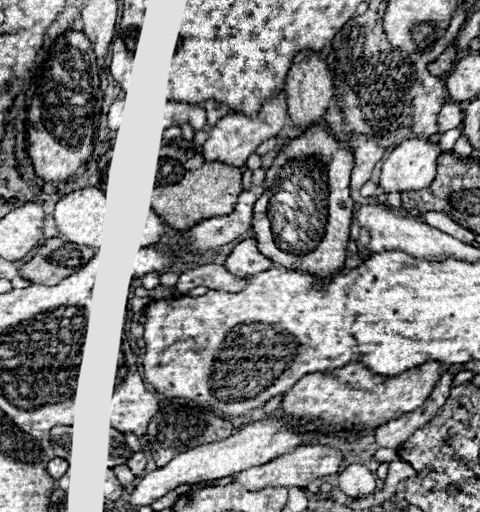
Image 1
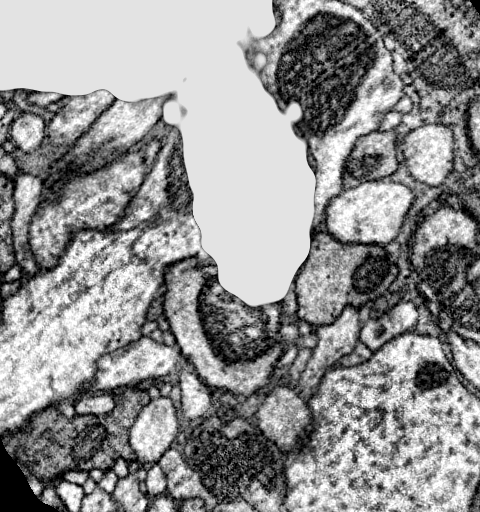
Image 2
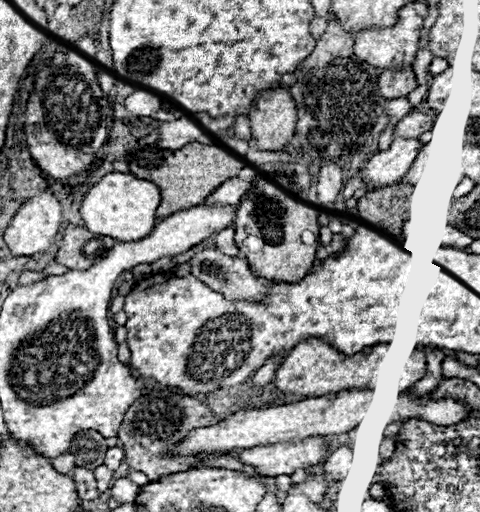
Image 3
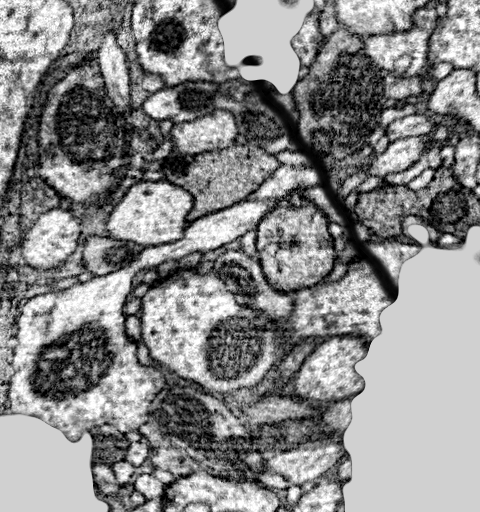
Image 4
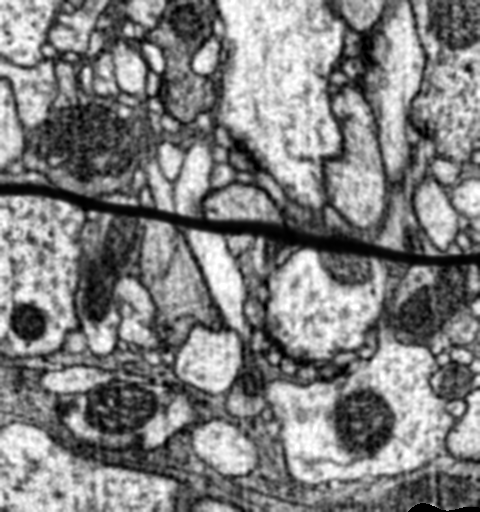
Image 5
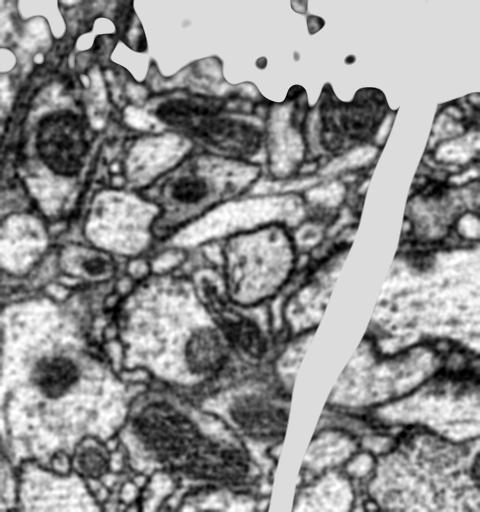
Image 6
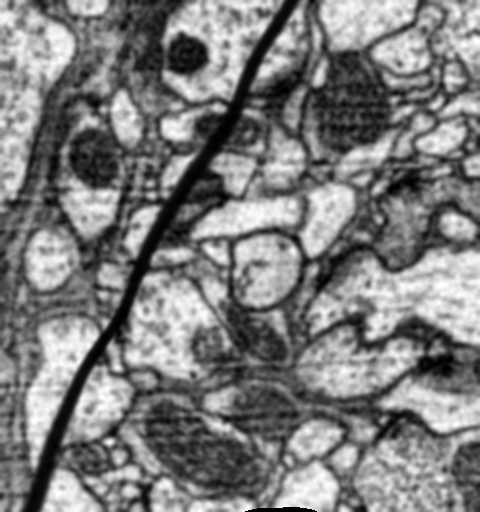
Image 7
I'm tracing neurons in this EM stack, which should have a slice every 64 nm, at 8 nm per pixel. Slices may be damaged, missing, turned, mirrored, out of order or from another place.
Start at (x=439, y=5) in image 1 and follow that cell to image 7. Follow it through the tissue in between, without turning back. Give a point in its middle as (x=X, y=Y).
(x=406, y=54)

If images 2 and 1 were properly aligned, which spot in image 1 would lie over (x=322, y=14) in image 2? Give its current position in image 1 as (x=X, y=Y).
(x=16, y=407)

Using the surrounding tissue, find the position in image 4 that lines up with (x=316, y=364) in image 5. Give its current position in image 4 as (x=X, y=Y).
(x=137, y=318)

